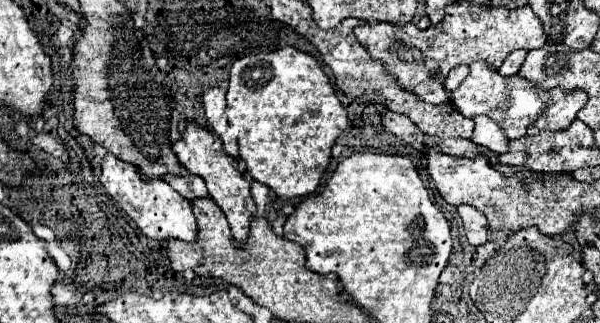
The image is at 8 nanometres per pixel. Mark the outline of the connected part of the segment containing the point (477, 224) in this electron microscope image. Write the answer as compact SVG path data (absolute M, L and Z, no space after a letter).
M459 205L457 207L457 213L463 221L463 227L465 227L465 235L469 239L471 245L485 245L487 243L487 231L489 231L489 223L487 223L487 217L477 211L475 207L471 205Z

